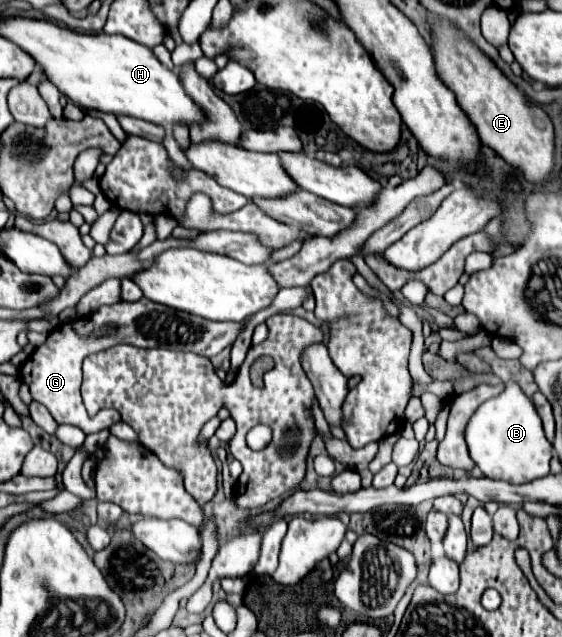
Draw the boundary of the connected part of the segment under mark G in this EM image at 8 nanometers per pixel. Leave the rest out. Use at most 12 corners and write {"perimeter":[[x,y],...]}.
{"perimeter":[[141,297],[61,323],[21,367],[61,425],[97,433],[87,355],[129,343],[197,353],[233,345],[245,321],[209,321]]}

